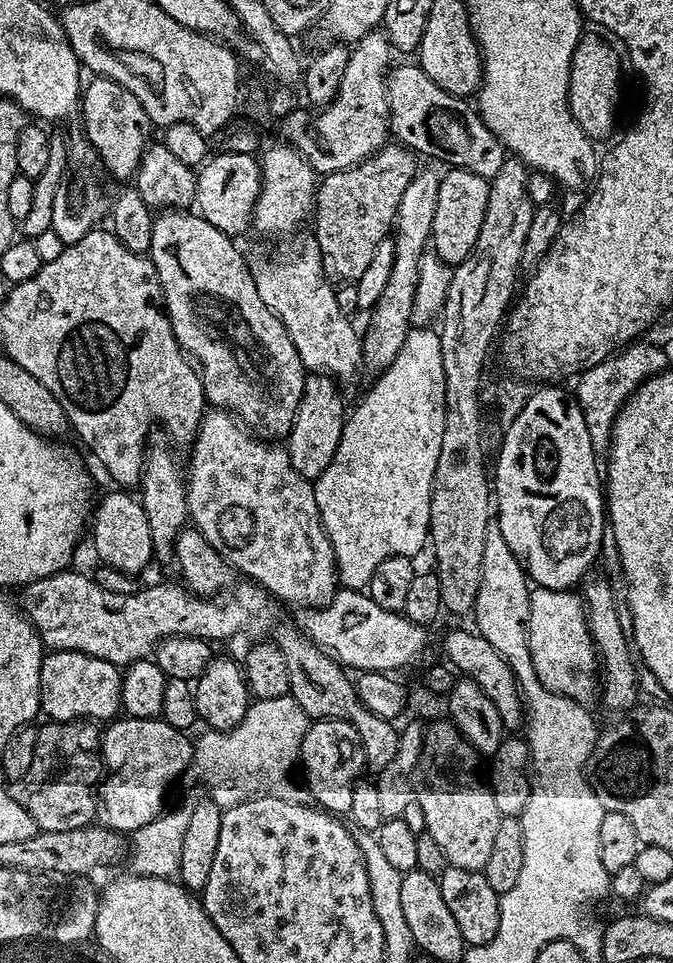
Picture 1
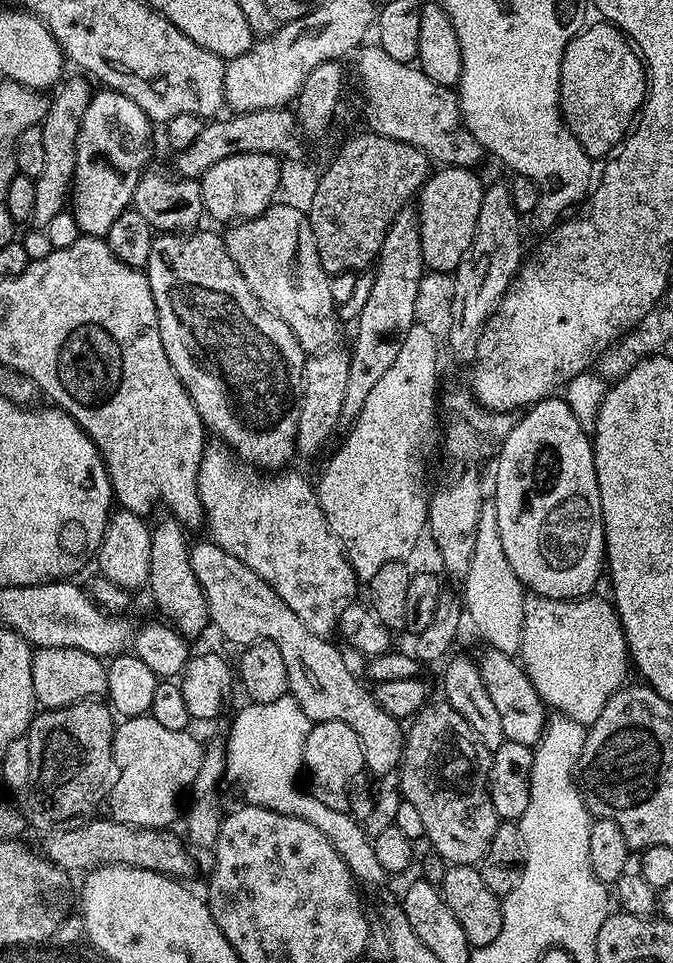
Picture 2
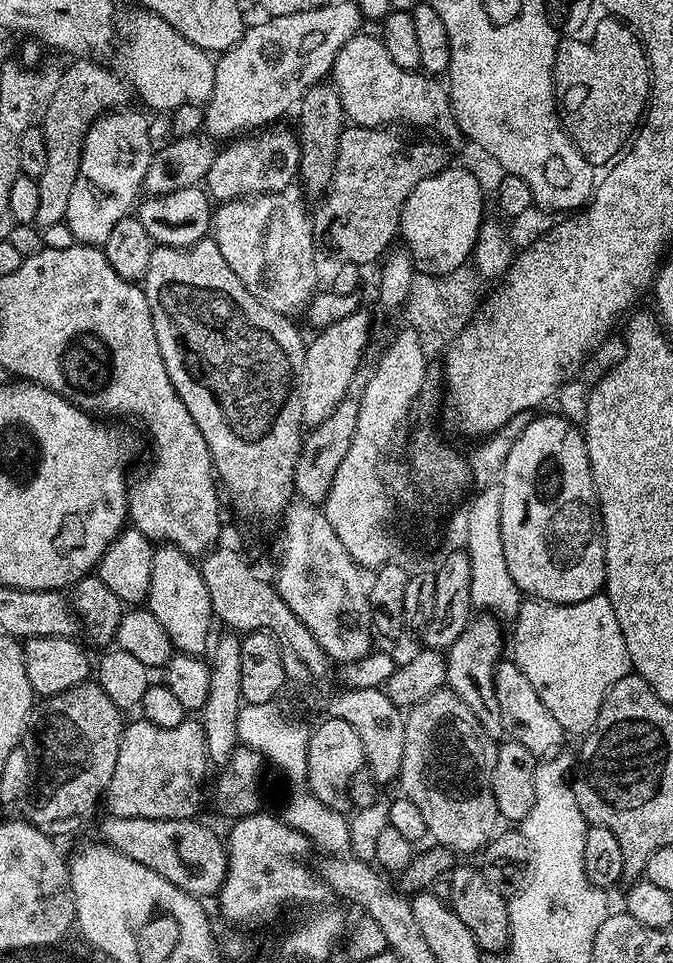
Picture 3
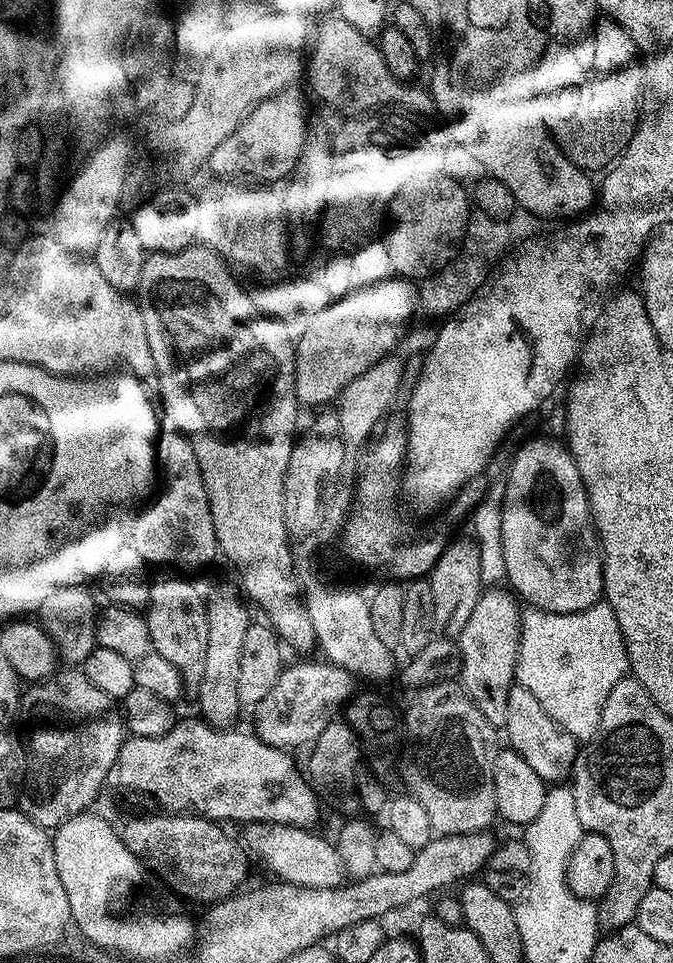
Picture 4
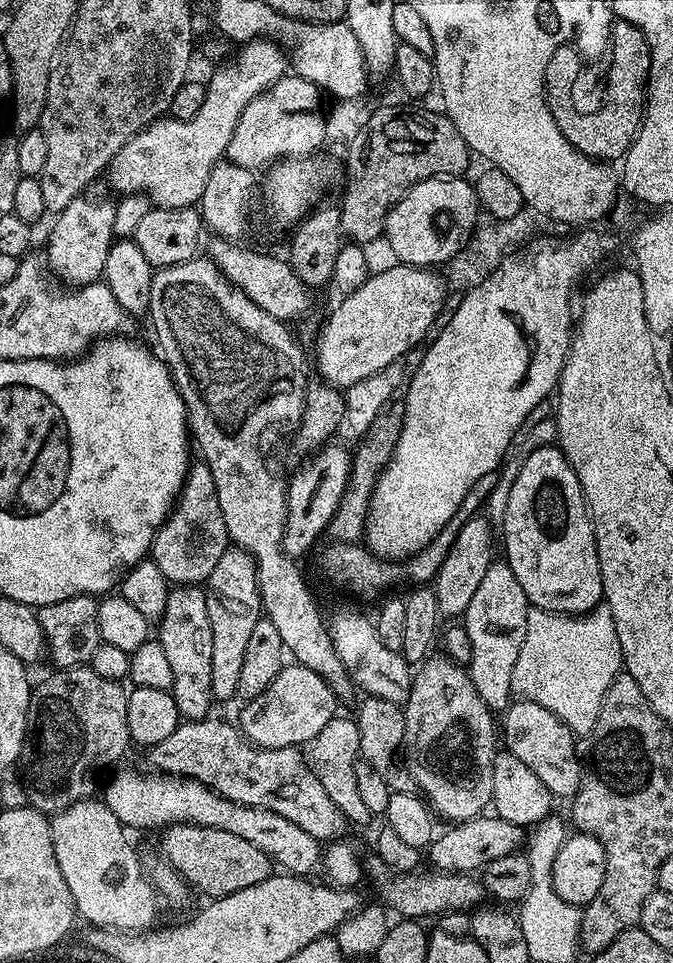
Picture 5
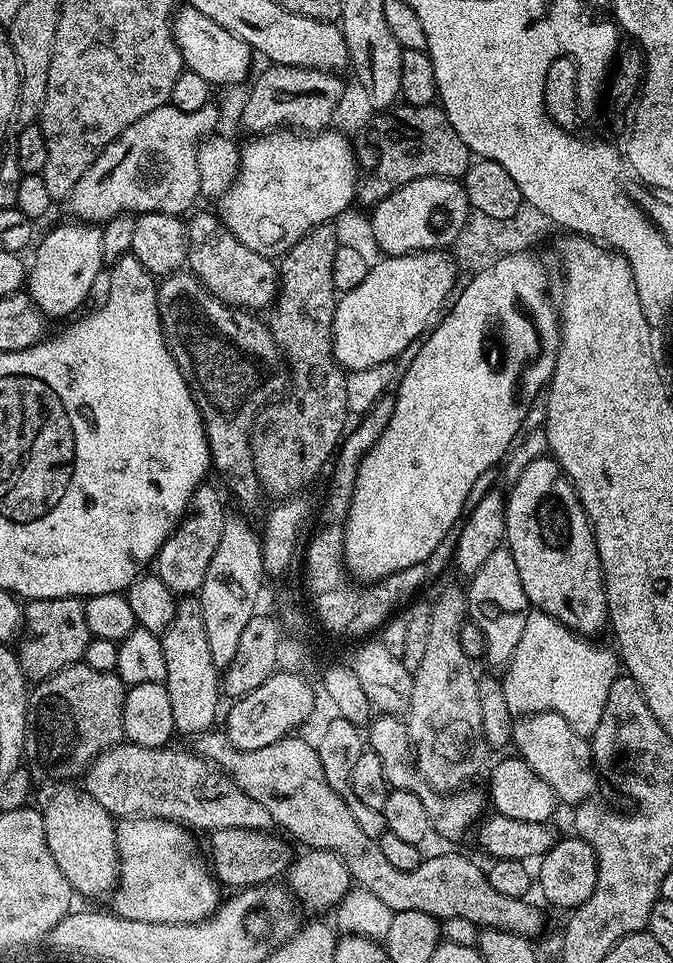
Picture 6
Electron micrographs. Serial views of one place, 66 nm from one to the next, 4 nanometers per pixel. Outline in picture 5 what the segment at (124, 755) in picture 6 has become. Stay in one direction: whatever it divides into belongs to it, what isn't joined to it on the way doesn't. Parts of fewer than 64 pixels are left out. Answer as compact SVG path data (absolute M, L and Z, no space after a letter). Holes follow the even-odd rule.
M124 768L108 780L102 799L104 805L114 810L114 818L124 824L125 829L157 828L163 830L174 824L200 824L203 827L216 827L229 831L258 847L267 854L273 865L279 866L285 873L307 877L321 867L322 844L315 840L302 826L294 826L282 814L274 814L265 808L255 808L249 804L239 804L227 800L187 776L157 774L155 771L139 772L136 768Z

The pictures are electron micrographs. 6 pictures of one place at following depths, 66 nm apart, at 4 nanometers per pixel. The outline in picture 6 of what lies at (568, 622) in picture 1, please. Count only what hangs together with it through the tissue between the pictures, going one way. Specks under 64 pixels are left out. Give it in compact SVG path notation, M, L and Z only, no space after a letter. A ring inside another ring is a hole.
M529 611L522 642L518 642L502 672L506 706L510 706L513 717L527 716L530 712L553 712L562 714L576 732L595 732L610 686L618 675L618 656L611 647L592 643L596 642L573 632L550 614Z

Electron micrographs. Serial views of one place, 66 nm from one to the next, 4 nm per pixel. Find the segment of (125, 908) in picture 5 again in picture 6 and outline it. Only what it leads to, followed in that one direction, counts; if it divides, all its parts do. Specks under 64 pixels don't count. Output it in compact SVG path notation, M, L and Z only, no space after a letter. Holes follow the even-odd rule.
M56 786L48 796L48 801L42 804L44 825L46 826L46 846L50 846L50 854L54 854L54 862L58 862L58 870L66 874L66 882L70 882L73 893L84 896L100 896L107 889L115 889L120 874L120 855L116 849L117 821L89 792L80 786Z

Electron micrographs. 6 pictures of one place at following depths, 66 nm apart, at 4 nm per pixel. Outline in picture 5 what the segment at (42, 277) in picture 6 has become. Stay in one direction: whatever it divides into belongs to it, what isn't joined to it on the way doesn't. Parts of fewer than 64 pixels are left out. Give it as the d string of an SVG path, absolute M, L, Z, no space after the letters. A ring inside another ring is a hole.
M91 194L80 196L70 202L66 210L59 212L53 219L56 221L53 222L52 233L48 236L46 264L51 275L68 286L97 283L103 277L106 254L115 239L114 214L115 205L112 200L95 200Z

